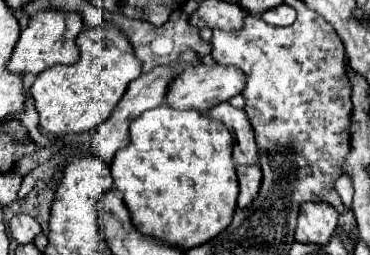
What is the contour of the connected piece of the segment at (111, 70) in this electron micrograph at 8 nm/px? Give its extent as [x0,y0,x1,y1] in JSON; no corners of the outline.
[31,19,141,135]

